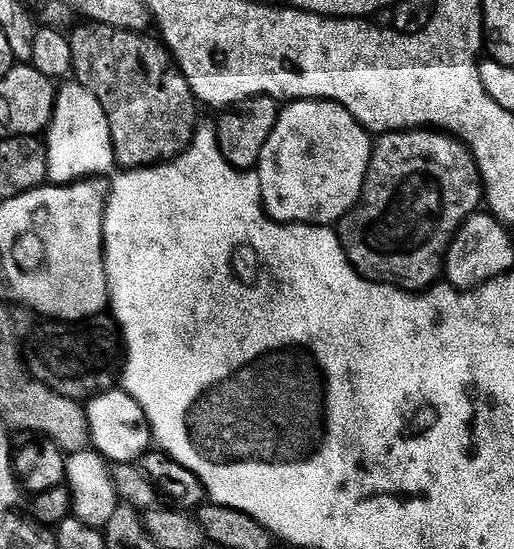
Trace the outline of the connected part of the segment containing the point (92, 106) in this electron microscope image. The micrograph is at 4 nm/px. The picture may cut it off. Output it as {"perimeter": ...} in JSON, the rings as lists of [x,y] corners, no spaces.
{"perimeter":[[[77,80],[65,83],[66,87],[57,91],[54,100],[54,115],[44,134],[46,155],[48,156],[48,178],[54,184],[73,184],[79,180],[90,180],[95,176],[106,176],[116,170],[114,161],[114,145],[112,132],[108,128],[108,116],[104,116],[104,108],[100,108],[100,100],[90,90],[86,90]]]}

